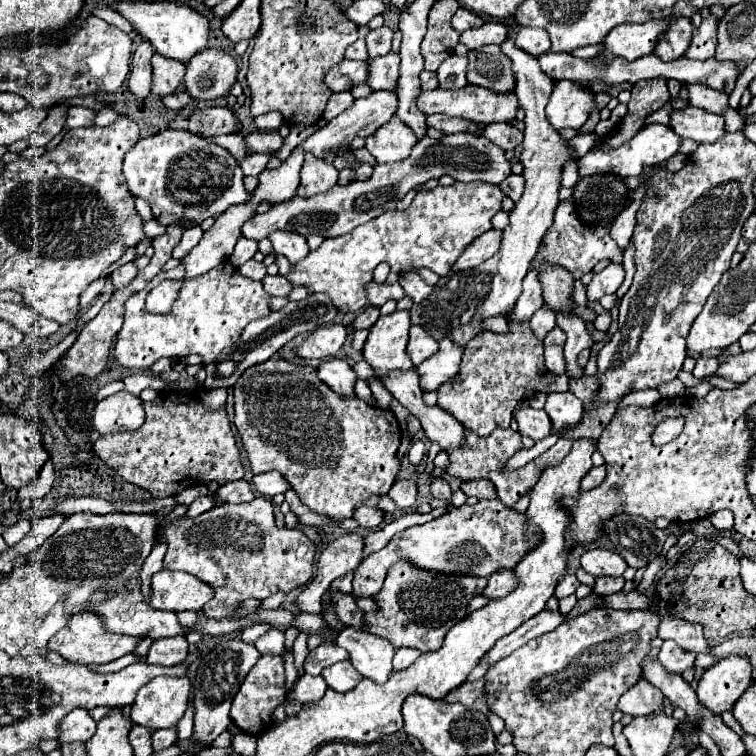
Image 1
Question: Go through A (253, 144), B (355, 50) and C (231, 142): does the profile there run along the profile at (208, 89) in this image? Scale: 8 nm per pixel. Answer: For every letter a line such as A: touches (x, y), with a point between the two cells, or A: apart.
A: apart
B: apart
C: apart

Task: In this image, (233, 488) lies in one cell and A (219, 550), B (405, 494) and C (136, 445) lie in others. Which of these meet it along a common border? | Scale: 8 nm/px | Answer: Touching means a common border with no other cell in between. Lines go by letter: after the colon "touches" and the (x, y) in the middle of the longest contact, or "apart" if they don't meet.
A: touches (241, 502)
B: apart
C: touches (230, 481)

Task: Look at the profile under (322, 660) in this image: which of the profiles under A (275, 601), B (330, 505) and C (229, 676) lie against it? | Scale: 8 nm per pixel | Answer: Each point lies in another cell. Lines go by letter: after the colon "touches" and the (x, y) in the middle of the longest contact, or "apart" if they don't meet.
A: apart
B: apart
C: apart

